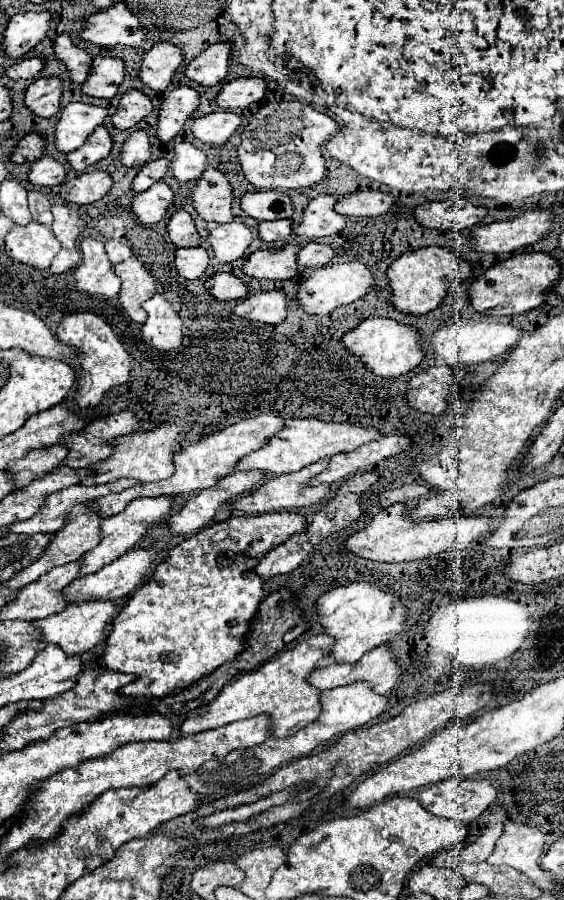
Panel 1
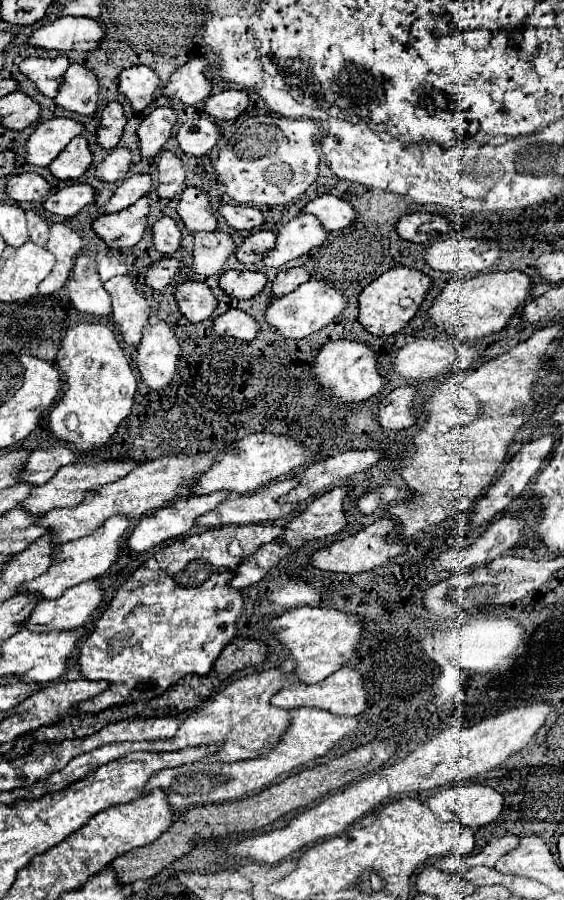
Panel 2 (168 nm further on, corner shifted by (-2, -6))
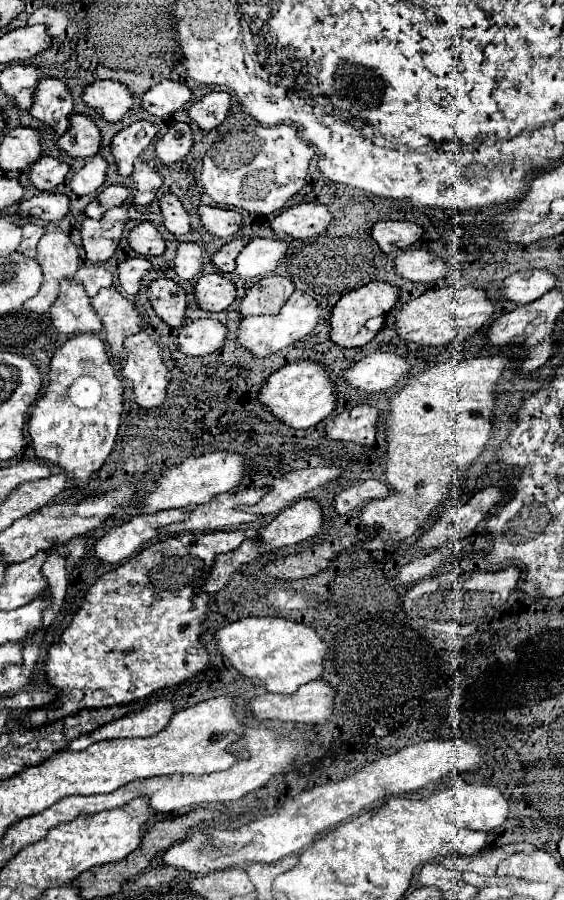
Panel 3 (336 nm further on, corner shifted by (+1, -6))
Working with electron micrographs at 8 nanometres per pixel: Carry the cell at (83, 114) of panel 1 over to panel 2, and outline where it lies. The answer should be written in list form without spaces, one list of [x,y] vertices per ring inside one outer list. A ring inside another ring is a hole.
[[[52,118],[38,124],[26,142],[26,162],[34,166],[48,166],[70,140],[82,134],[86,126],[72,118]]]

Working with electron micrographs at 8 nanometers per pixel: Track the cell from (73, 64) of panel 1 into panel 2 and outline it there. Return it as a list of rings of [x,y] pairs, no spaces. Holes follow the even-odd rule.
[[[56,56],[56,58],[24,58],[20,62],[20,70],[38,86],[38,90],[50,98],[58,94],[58,88],[62,86],[62,76],[66,74],[66,68],[70,64],[68,56]]]

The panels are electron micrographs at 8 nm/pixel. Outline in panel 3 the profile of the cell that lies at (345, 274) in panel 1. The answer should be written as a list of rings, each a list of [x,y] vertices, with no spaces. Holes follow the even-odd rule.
[[[293,292],[293,296],[285,302],[285,306],[281,308],[279,314],[275,314],[275,316],[251,316],[251,318],[243,318],[241,324],[239,324],[237,340],[255,358],[263,358],[263,356],[271,356],[271,354],[279,352],[279,350],[291,346],[293,342],[299,342],[303,336],[313,332],[317,322],[319,322],[317,302],[311,296],[307,296],[305,292]]]

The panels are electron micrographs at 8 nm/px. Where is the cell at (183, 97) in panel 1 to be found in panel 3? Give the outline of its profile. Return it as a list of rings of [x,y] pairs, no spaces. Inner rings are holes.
[[[135,122],[121,132],[117,132],[111,140],[111,152],[115,156],[117,164],[117,174],[119,176],[129,176],[133,170],[135,158],[151,144],[151,140],[157,134],[157,126],[151,122]]]

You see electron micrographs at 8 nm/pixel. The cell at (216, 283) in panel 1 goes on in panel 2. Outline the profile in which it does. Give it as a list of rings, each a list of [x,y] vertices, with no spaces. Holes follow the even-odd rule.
[[[194,280],[178,284],[176,300],[180,304],[180,312],[190,322],[208,320],[212,312],[218,308],[218,298],[212,294],[212,290],[204,282],[194,282]]]

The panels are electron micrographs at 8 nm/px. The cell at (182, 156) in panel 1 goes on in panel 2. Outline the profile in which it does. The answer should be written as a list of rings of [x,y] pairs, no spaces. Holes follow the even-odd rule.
[[[164,150],[158,160],[158,196],[160,198],[176,198],[184,188],[186,180],[186,168],[182,164],[182,158],[172,152]]]

